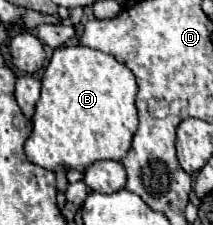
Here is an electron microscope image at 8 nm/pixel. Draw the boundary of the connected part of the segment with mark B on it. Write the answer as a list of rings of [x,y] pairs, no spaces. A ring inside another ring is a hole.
[[[62,46],[52,54],[50,64],[44,70],[42,78],[42,94],[36,104],[36,112],[32,118],[32,134],[24,142],[24,154],[32,164],[38,164],[46,170],[80,170],[84,172],[96,160],[116,160],[120,162],[132,144],[132,136],[138,128],[136,116],[136,98],[138,86],[132,70],[120,64],[110,54],[104,54],[86,46]]]

